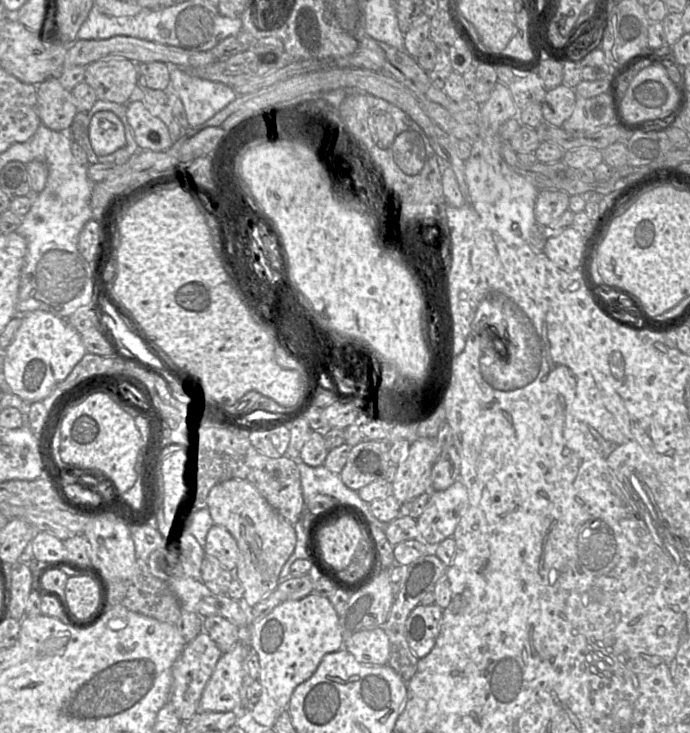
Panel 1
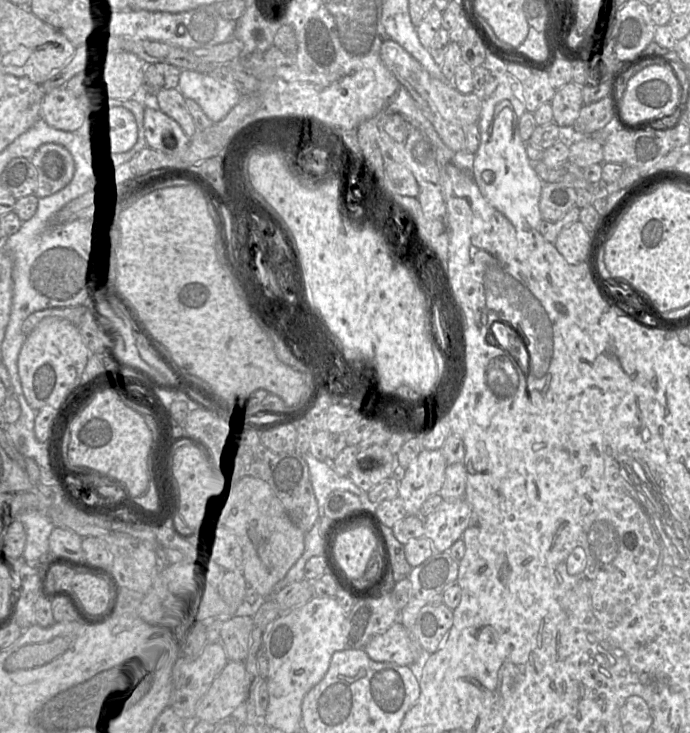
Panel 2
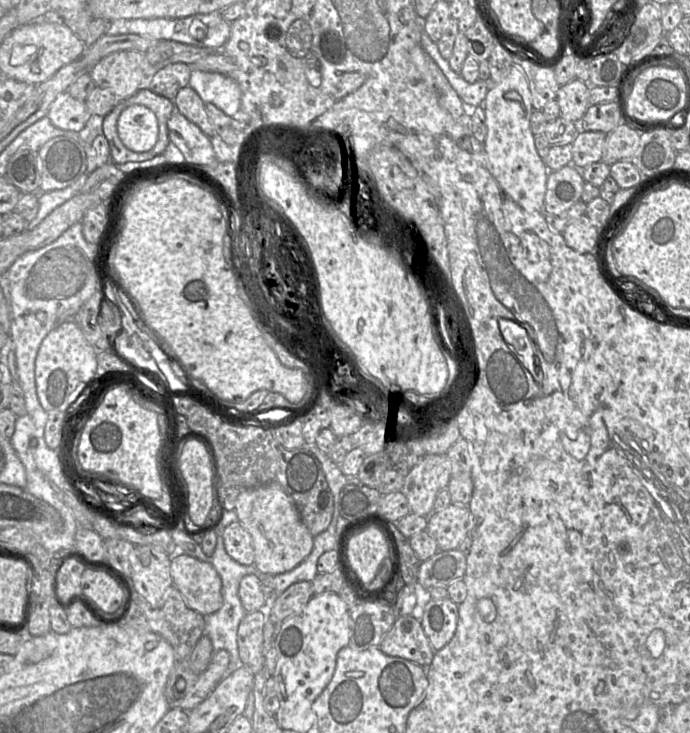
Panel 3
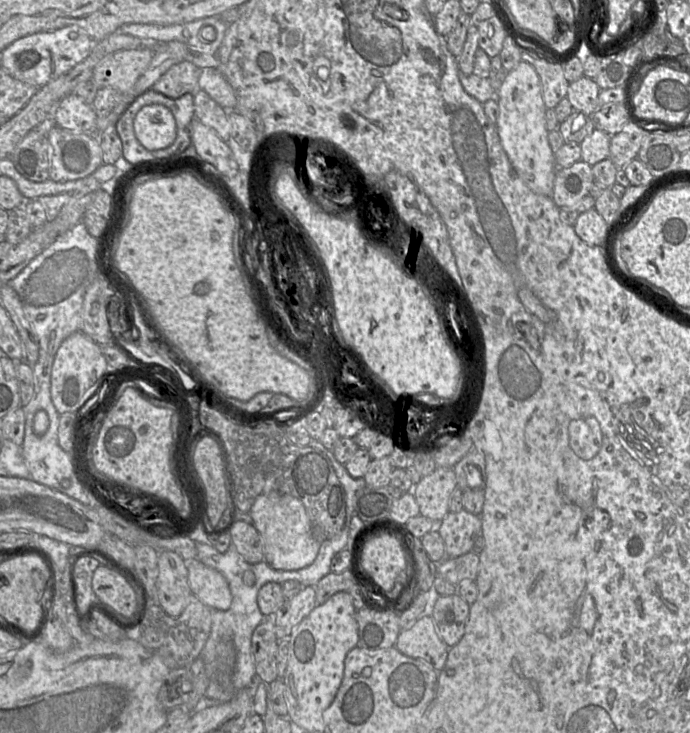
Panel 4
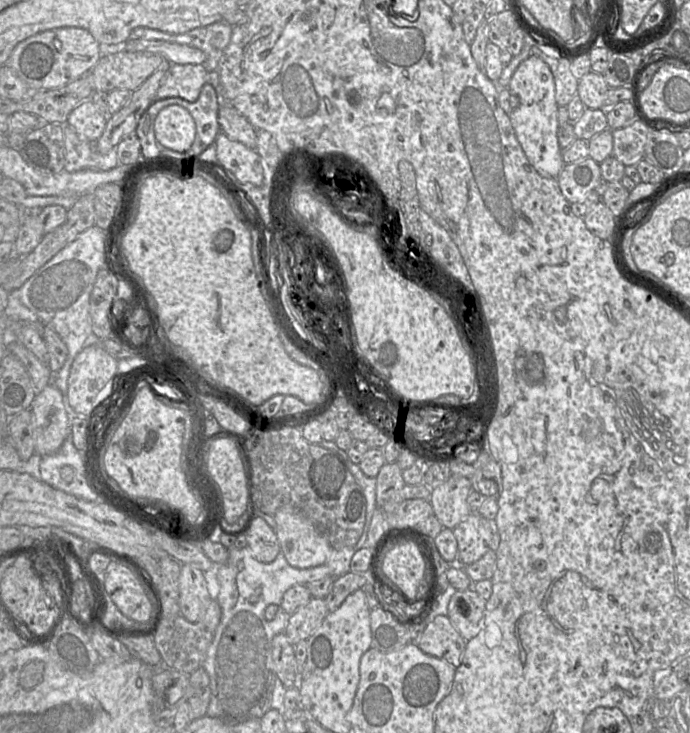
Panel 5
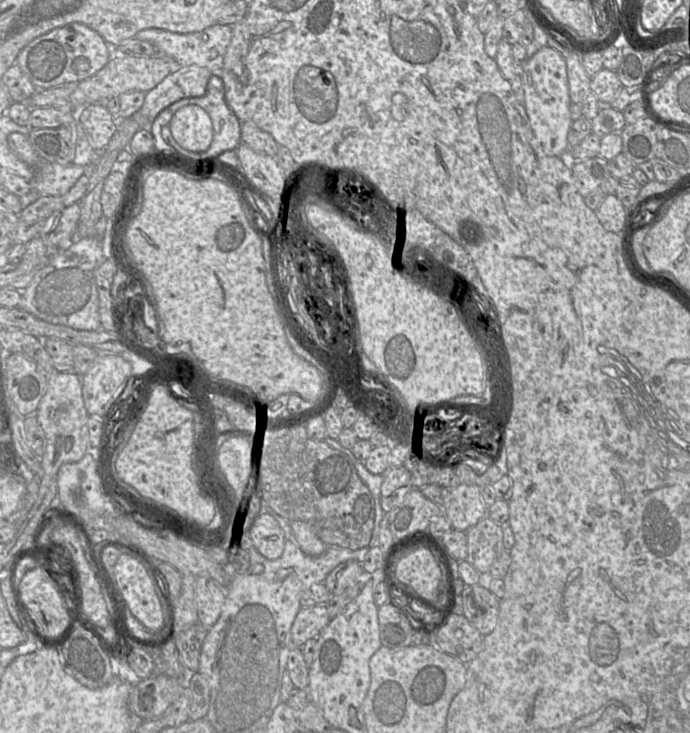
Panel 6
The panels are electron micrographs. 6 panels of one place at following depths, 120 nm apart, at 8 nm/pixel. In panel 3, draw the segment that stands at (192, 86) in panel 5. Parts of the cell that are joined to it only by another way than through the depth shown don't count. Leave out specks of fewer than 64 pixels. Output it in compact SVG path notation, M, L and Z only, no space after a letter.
M184 63L170 64L149 80L149 90L168 100L174 100L178 91L189 84L192 67Z

